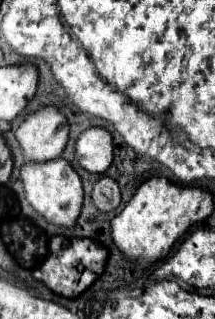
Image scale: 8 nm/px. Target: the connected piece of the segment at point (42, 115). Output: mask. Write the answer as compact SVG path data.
M54 107L38 109L18 127L16 139L26 163L58 159L68 141L68 121Z

